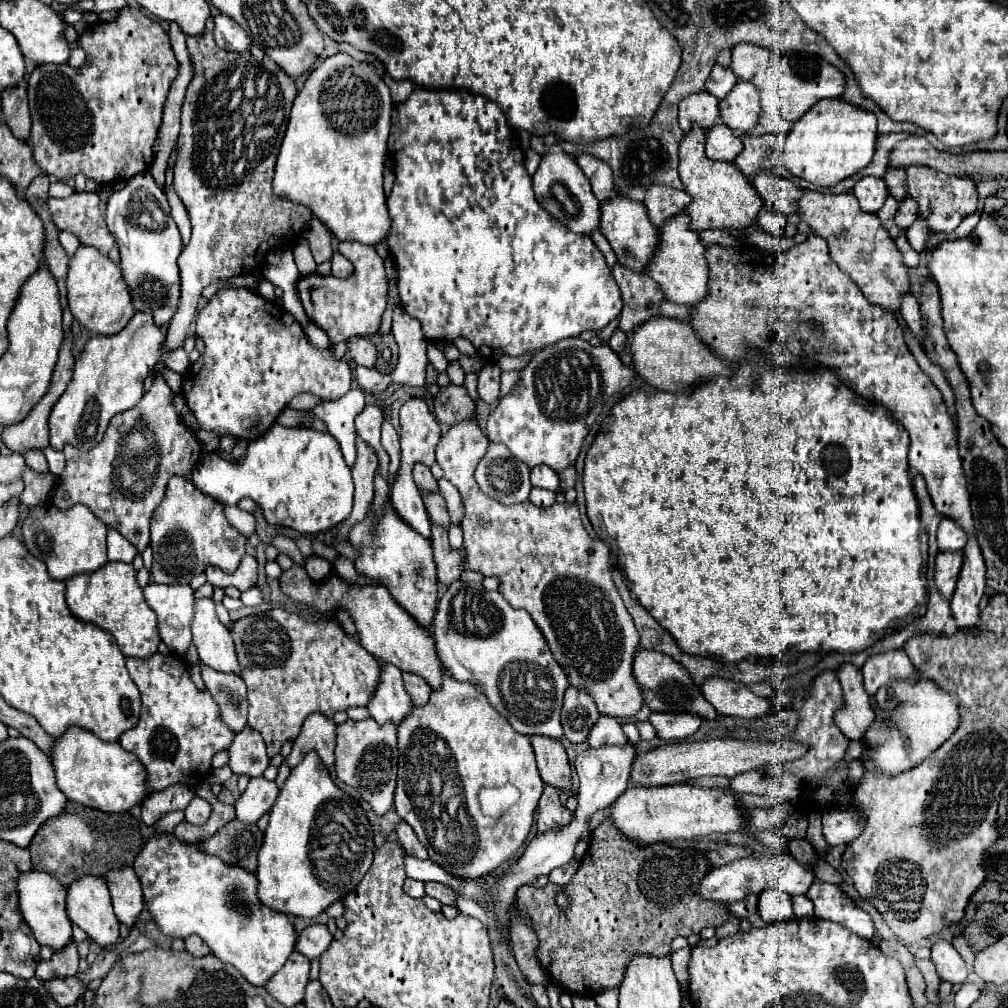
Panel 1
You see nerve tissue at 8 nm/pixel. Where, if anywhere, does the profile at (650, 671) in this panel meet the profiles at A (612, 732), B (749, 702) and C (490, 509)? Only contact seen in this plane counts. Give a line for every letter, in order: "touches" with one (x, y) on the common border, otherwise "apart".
A: apart
B: touches (707, 700)
C: touches (635, 679)

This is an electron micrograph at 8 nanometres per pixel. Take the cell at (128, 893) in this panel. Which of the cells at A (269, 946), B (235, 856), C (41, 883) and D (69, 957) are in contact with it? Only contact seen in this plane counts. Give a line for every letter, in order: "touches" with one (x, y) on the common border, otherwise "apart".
A: touches (140, 885)
B: apart
C: apart
D: apart

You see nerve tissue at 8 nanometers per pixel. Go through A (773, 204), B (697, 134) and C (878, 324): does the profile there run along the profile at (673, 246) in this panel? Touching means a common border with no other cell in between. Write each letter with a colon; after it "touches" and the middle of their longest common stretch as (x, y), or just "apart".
A: apart
B: touches (689, 221)
C: touches (707, 277)

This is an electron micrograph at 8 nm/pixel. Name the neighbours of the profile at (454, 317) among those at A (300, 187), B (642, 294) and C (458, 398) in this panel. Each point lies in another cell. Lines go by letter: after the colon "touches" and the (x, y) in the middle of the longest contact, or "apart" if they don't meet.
A: touches (389, 131)
B: touches (619, 290)
C: apart

